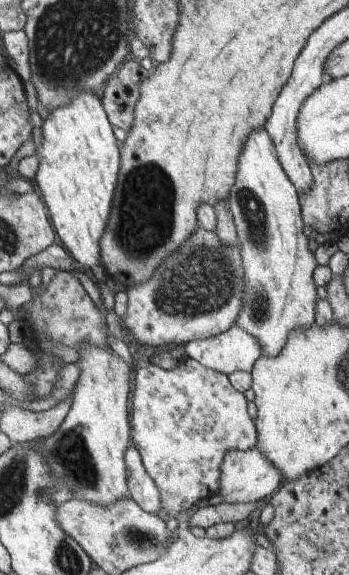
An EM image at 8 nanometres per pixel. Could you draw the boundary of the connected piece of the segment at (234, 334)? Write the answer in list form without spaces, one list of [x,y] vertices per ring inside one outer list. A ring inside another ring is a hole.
[[[236,325],[218,335],[192,340],[185,345],[187,357],[204,367],[230,375],[237,371],[250,372],[261,356],[258,340]]]

